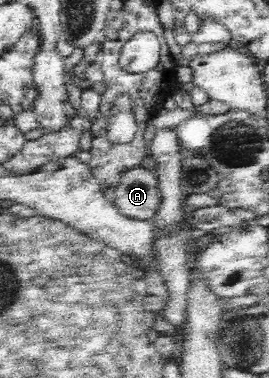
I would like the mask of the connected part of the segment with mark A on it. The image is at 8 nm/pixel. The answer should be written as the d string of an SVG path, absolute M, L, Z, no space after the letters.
M140 165L120 174L114 207L129 219L152 221L161 204L158 171L150 171Z

